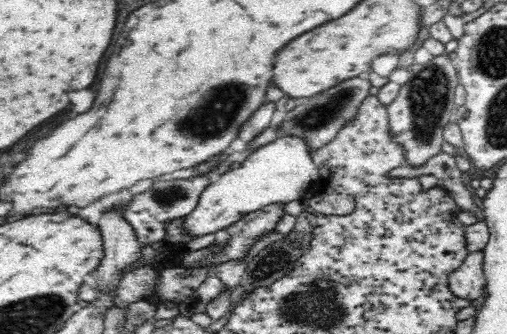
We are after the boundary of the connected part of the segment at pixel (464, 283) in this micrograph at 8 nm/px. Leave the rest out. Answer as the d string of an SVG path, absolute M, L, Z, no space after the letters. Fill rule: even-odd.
M483 251L469 252L463 264L448 276L451 292L459 298L470 301L485 296L486 278L483 265Z

